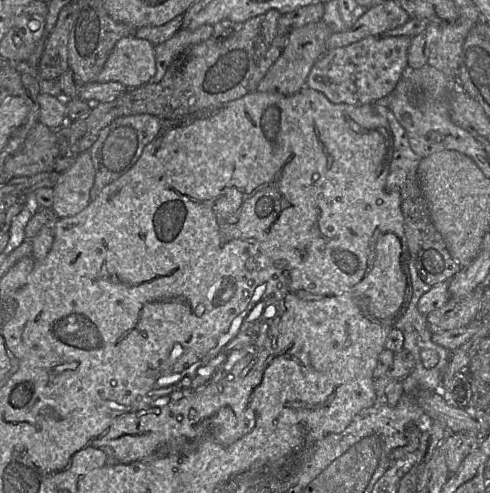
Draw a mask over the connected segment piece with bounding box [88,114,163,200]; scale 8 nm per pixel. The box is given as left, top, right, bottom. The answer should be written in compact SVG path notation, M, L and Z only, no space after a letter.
M149 114L119 117L102 129L97 141L88 150L95 168L95 181L90 199L94 200L104 187L128 172L139 160L144 148L160 134L162 129L163 121Z

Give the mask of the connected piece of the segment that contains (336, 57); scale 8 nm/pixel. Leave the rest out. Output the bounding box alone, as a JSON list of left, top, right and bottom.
[306,36,411,105]

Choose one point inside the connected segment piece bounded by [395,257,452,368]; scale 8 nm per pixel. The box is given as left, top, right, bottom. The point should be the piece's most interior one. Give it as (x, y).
(417, 341)

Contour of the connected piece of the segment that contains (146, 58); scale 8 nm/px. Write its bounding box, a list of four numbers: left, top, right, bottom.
[97,36,156,89]

